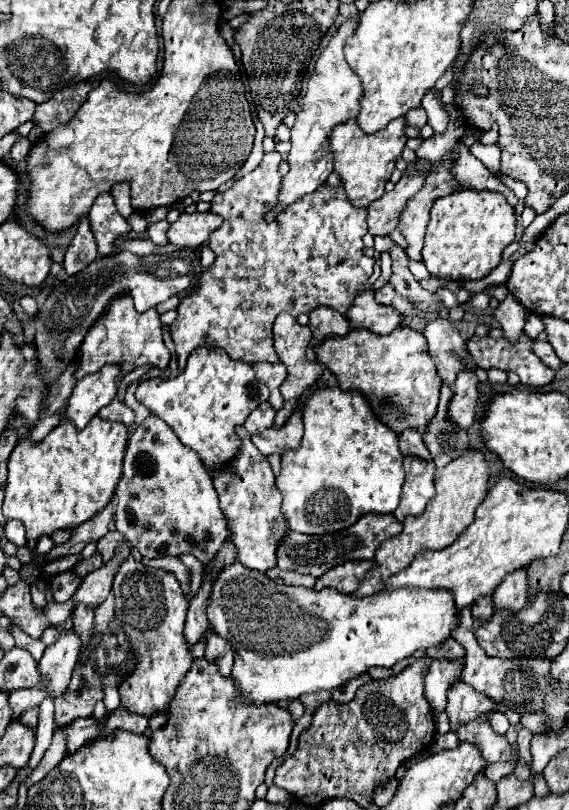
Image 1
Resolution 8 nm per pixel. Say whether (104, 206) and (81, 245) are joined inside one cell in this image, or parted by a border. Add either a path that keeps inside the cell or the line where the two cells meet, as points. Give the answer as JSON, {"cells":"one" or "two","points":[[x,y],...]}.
{"cells":"two","points":[[88,217],[90,223],[90,230],[92,231],[92,234],[94,234],[94,238],[96,239],[99,257]]}

